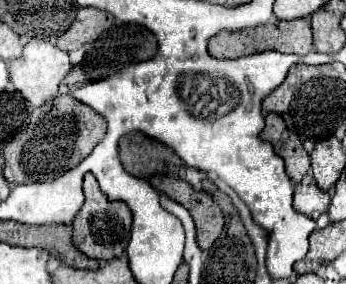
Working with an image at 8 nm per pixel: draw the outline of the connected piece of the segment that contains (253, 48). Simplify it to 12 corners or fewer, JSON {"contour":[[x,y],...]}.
{"contour":[[309,19],[217,33],[209,53],[225,59],[265,49],[305,55]]}

